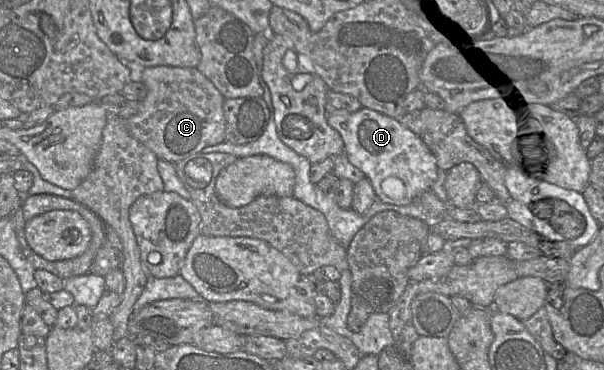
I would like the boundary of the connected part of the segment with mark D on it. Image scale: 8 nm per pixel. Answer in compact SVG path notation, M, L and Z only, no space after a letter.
M362 107L353 113L338 110L333 114L328 114L327 123L339 132L344 142L344 153L349 161L370 180L380 201L404 206L412 203L424 192L431 190L431 186L437 179L438 174L436 158L415 133L404 127L396 119Z

